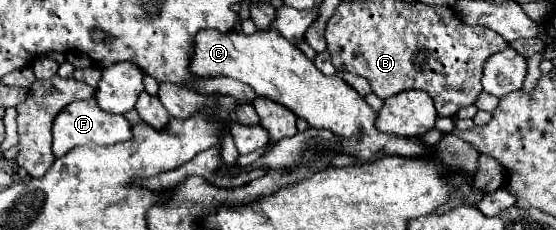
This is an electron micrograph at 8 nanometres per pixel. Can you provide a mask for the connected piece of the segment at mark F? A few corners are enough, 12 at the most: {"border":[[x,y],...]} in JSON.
{"border":[[95,99],[69,103],[53,123],[53,153],[115,145],[133,135]]}

